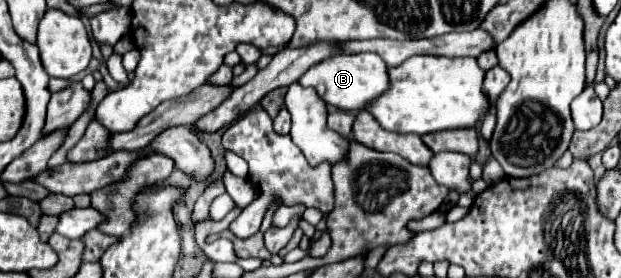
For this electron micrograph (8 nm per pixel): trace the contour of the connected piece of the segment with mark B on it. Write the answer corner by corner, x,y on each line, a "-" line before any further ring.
372,52
338,54
334,58
326,58
310,66
298,82
302,86
312,86
326,104
340,108
340,110
354,112
354,110
364,110
370,98
388,90
388,72
386,72
384,60
378,54
372,54

